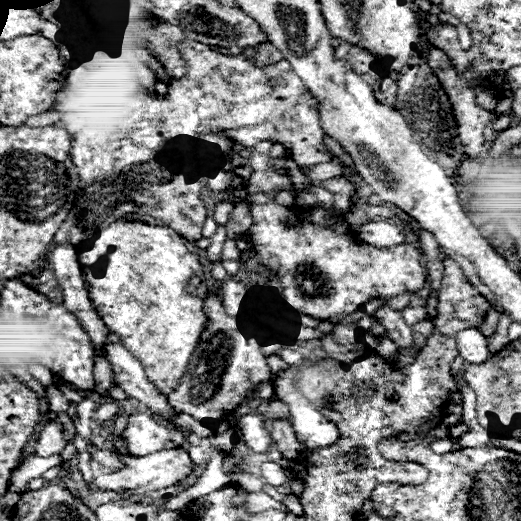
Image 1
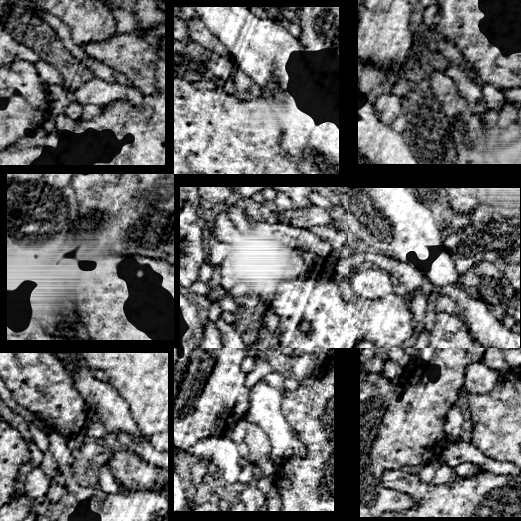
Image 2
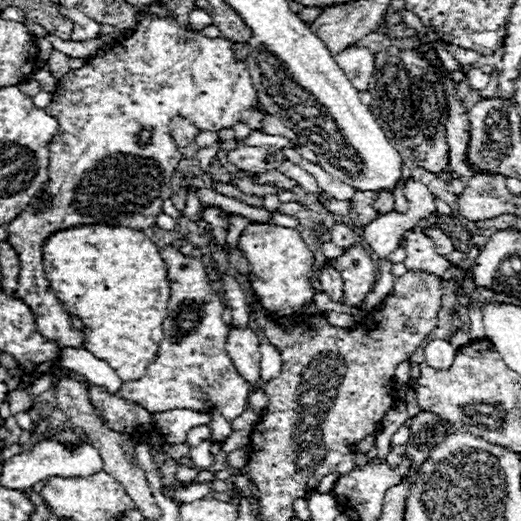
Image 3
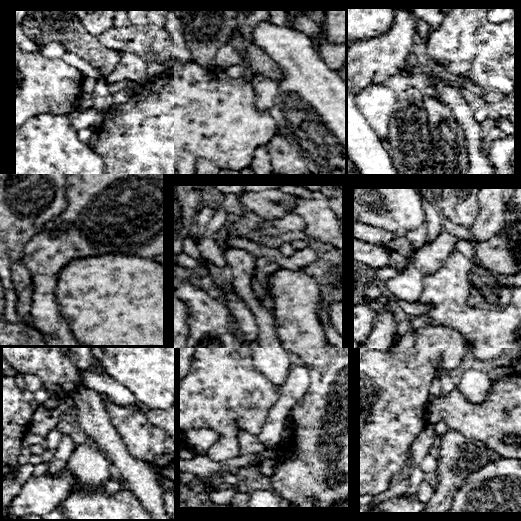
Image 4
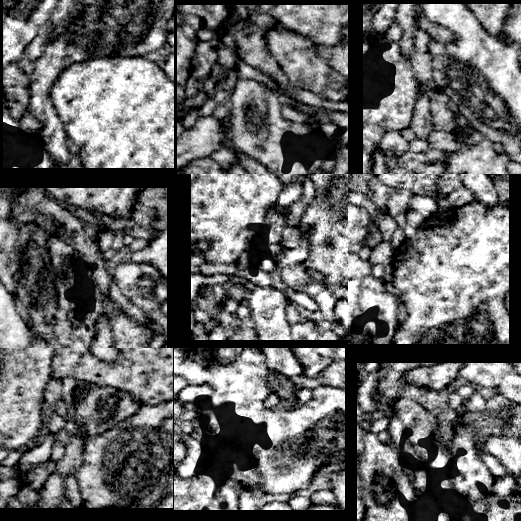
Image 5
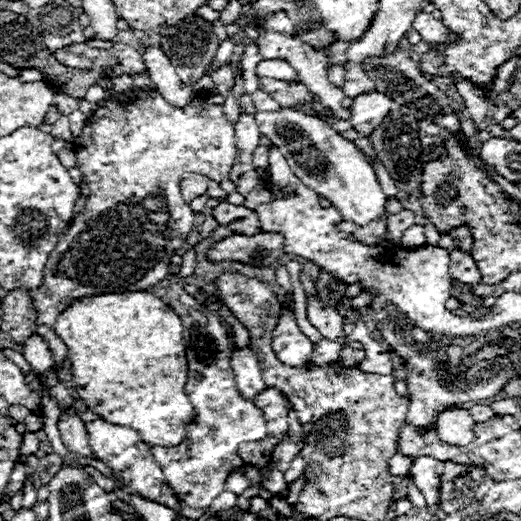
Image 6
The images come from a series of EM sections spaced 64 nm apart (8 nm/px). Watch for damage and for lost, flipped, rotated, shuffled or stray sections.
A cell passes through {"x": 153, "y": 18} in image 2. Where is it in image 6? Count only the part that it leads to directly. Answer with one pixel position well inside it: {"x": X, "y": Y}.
{"x": 164, "y": 76}

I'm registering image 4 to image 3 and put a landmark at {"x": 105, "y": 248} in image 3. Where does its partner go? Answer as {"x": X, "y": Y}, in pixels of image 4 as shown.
{"x": 119, "y": 274}

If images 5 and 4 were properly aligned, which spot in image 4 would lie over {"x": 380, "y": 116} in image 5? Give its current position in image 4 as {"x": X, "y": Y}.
{"x": 216, "y": 151}

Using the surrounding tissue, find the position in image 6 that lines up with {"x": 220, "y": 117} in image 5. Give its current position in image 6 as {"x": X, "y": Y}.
{"x": 41, "y": 509}

